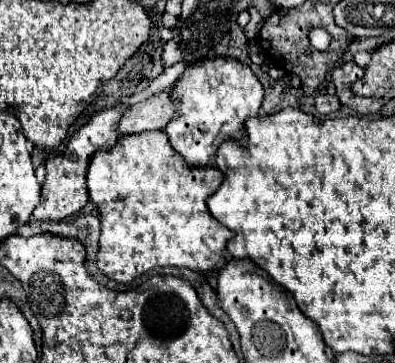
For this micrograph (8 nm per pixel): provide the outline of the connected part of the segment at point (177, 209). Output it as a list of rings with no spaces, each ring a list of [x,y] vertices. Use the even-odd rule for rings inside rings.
[[[147,131],[139,135],[119,137],[111,151],[99,151],[91,159],[87,171],[89,197],[97,203],[101,213],[101,237],[97,267],[103,275],[117,283],[131,283],[141,273],[155,267],[185,267],[199,273],[217,273],[227,263],[225,245],[233,239],[233,231],[217,223],[205,201],[221,185],[223,173],[211,165],[207,169],[197,169],[185,163],[185,159],[171,149],[167,135],[163,131]]]

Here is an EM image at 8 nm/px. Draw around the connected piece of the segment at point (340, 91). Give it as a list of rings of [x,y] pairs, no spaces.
[[[347,61],[347,63],[341,63],[335,71],[333,71],[333,83],[337,87],[337,97],[341,101],[341,105],[349,105],[351,99],[353,99],[353,93],[351,93],[351,83],[361,79],[363,77],[363,69],[355,63],[355,61]]]

